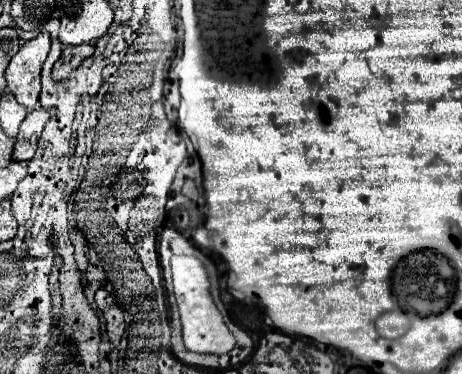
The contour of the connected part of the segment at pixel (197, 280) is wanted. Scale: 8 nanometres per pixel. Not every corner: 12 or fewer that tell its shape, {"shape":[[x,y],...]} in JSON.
{"shape":[[173,256],[185,348],[227,354],[235,336],[211,298],[205,266]]}

